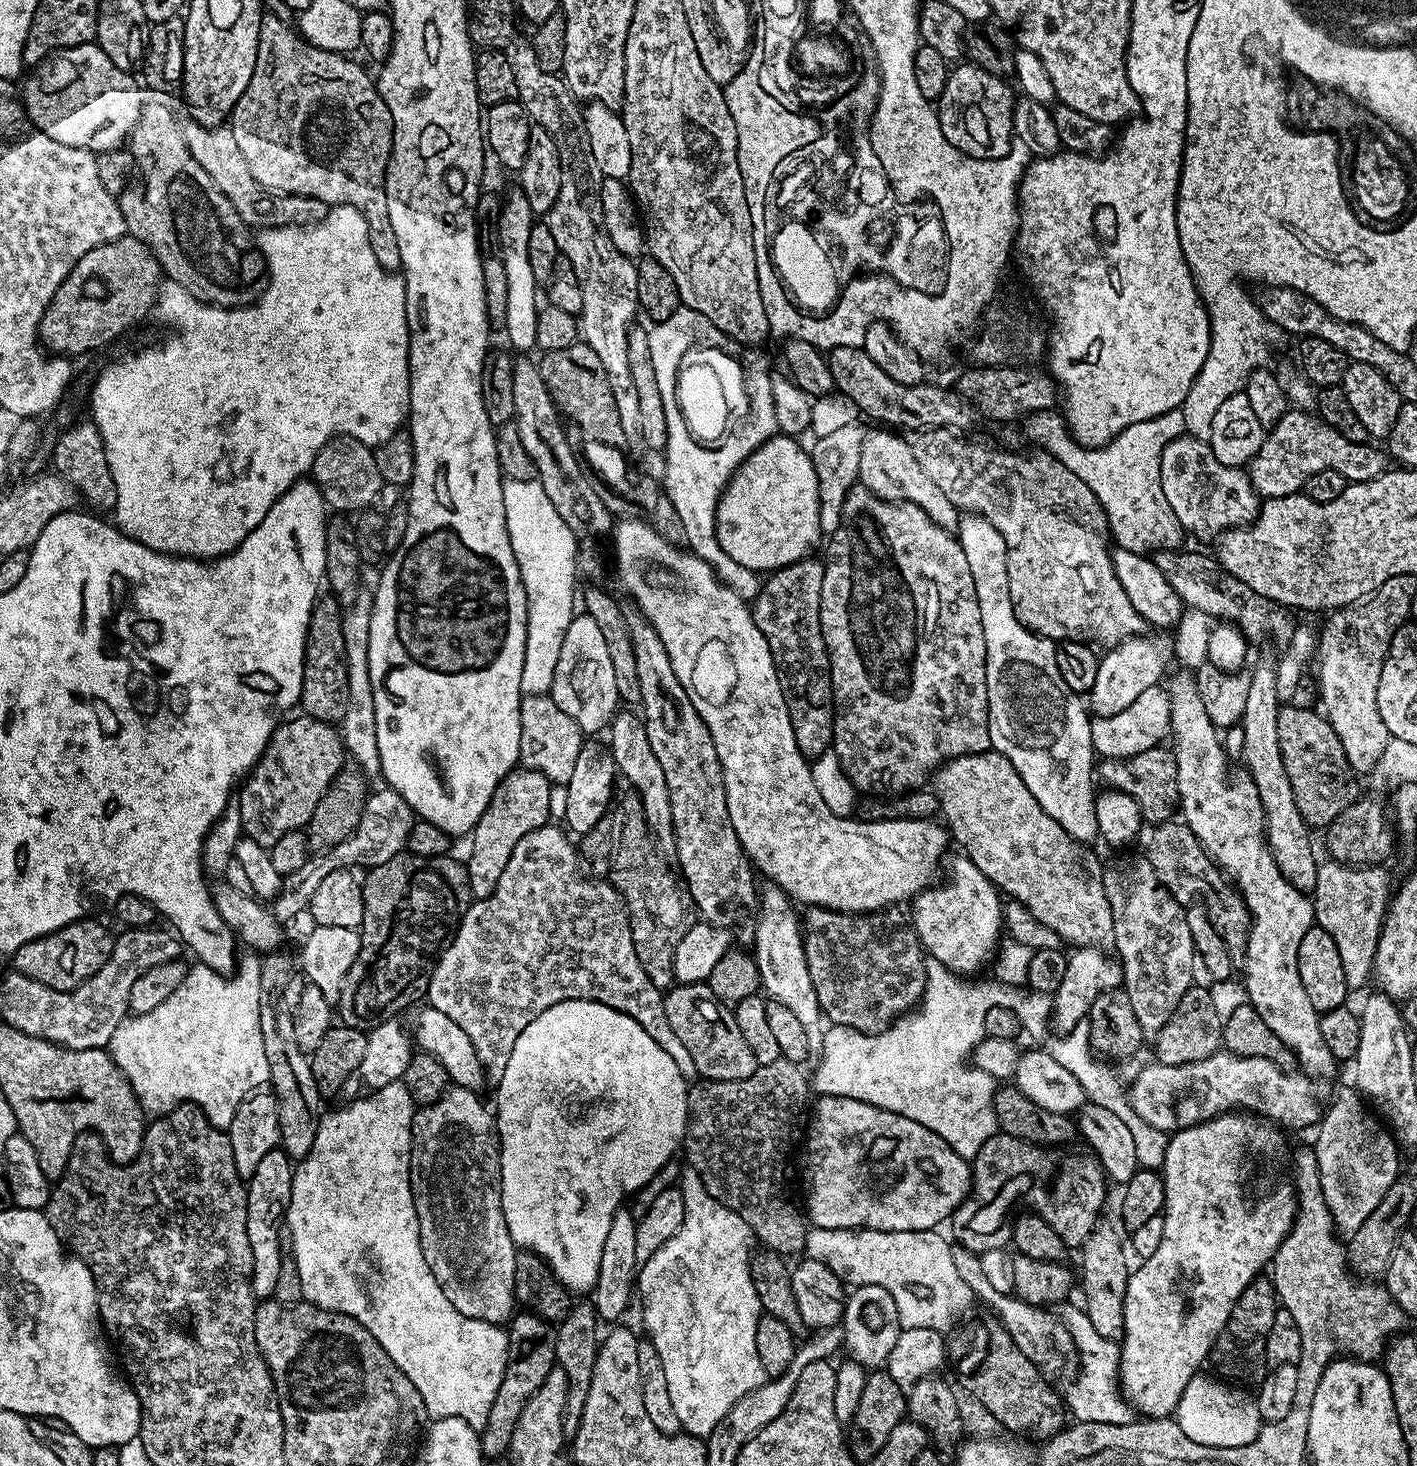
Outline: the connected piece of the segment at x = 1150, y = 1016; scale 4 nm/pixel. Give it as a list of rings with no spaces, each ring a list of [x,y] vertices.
[[[1147,855],[1120,856],[1104,870],[1104,885],[1106,886],[1106,902],[1110,902],[1110,914],[1114,918],[1114,930],[1111,943],[1116,944],[1120,951],[1118,961],[1123,972],[1122,987],[1124,993],[1130,998],[1130,1006],[1134,1006],[1134,1018],[1138,1018],[1138,1026],[1142,1026],[1145,1038],[1155,1038],[1170,1022],[1170,1014],[1182,1002],[1182,994],[1193,987],[1191,964],[1197,957],[1196,947],[1190,938],[1188,913],[1185,905],[1180,904],[1158,882],[1158,874],[1154,874],[1154,866],[1150,866]]]

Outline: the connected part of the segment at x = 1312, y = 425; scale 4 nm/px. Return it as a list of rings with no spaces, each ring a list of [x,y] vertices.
[[[1290,408],[1278,420],[1275,426],[1267,431],[1262,446],[1259,447],[1258,454],[1248,465],[1248,473],[1251,484],[1254,486],[1258,496],[1263,499],[1274,499],[1297,495],[1306,481],[1318,474],[1321,470],[1334,469],[1348,478],[1349,483],[1364,483],[1373,478],[1383,475],[1389,471],[1390,457],[1383,449],[1376,450],[1372,444],[1360,444],[1350,442],[1344,435],[1339,434],[1328,424],[1312,415],[1309,411],[1297,408]]]

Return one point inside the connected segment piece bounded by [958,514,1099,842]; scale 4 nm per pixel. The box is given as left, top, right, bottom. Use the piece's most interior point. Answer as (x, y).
(1034, 719)

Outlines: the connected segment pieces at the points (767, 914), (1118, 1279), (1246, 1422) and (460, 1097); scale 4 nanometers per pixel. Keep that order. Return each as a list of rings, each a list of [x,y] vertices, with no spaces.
[[[766,882],[758,892],[758,911],[756,914],[755,938],[752,950],[759,968],[759,976],[763,989],[771,999],[776,999],[793,1011],[801,1025],[805,1027],[807,1041],[812,1052],[818,1052],[824,1041],[824,1016],[820,1010],[817,991],[814,990],[810,978],[809,966],[806,962],[804,936],[802,926],[795,912],[793,903],[784,891],[776,884]]]
[[[1105,1222],[1097,1223],[1096,1228],[1092,1231],[1087,1238],[1084,1239],[1082,1245],[1082,1251],[1079,1253],[1080,1256],[1080,1272],[1078,1268],[1078,1280],[1084,1283],[1084,1301],[1082,1301],[1082,1307],[1086,1315],[1090,1318],[1090,1322],[1094,1326],[1094,1330],[1098,1330],[1098,1334],[1102,1334],[1102,1338],[1107,1340],[1114,1340],[1117,1342],[1123,1341],[1124,1338],[1124,1303],[1126,1302],[1126,1286],[1128,1285],[1128,1277],[1130,1275],[1130,1267],[1128,1268],[1128,1256],[1129,1253],[1126,1251],[1124,1253],[1124,1248],[1120,1245],[1120,1236],[1111,1228],[1110,1225],[1104,1224]]]
[[[1198,1374],[1182,1390],[1182,1398],[1178,1402],[1174,1419],[1182,1426],[1182,1434],[1194,1442],[1202,1442],[1202,1446],[1215,1448],[1237,1448],[1254,1442],[1261,1430],[1262,1421],[1255,1399],[1247,1396],[1245,1389],[1233,1386],[1215,1375]]]
[[[453,1085],[452,1087],[449,1087],[444,1096],[442,1096],[435,1103],[423,1105],[417,1109],[415,1115],[412,1116],[412,1153],[410,1154],[410,1170],[408,1173],[410,1174],[410,1186],[412,1187],[414,1206],[416,1207],[416,1213],[418,1214],[418,1230],[420,1231],[420,1245],[422,1246],[422,1254],[426,1258],[426,1266],[430,1266],[430,1270],[434,1274],[434,1278],[438,1282],[438,1286],[442,1286],[442,1294],[446,1294],[448,1304],[450,1306],[454,1306],[454,1310],[458,1310],[458,1314],[462,1314],[466,1318],[485,1320],[491,1324],[503,1325],[505,1321],[513,1315],[514,1307],[512,1308],[512,1304],[515,1305],[517,1303],[516,1291],[514,1290],[514,1262],[516,1261],[518,1249],[516,1247],[516,1243],[514,1243],[514,1241],[510,1238],[510,1230],[506,1226],[506,1218],[502,1214],[502,1194],[500,1193],[500,1137],[497,1134],[495,1115],[489,1109],[488,1111],[486,1110],[485,1106],[480,1102],[478,1097],[480,1096],[475,1091]]]

